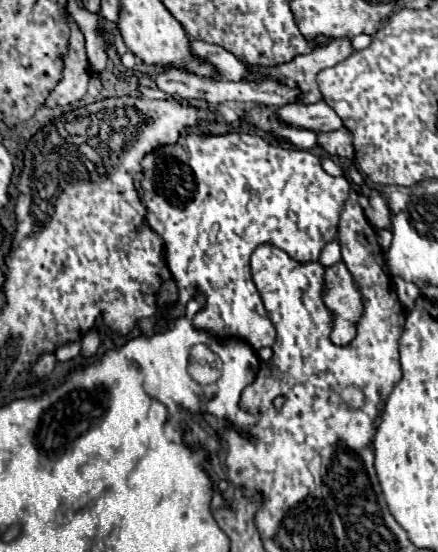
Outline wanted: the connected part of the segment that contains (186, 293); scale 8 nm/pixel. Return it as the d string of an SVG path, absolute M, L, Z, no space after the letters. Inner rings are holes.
M230 131L230 133L224 133L224 135L212 135L212 133L186 133L186 135L180 135L180 139L174 143L174 145L162 145L162 147L156 147L154 151L150 151L148 155L144 155L144 159L140 161L142 165L142 181L140 181L140 189L142 189L142 203L146 205L148 209L148 225L162 235L162 239L166 241L166 249L168 249L168 267L172 271L172 277L176 279L178 283L178 289L180 289L180 299L178 303L168 311L168 321L172 325L172 321L176 317L182 317L186 313L186 303L190 299L194 299L196 295L202 295L206 301L204 301L204 307L194 315L194 327L200 329L200 331L206 331L210 337L214 339L230 339L230 337L236 337L236 339L242 339L246 341L248 345L252 345L256 351L262 349L262 347L272 347L274 341L276 341L276 329L264 309L264 303L262 303L262 297L258 295L256 291L256 285L252 281L252 275L250 275L250 255L252 251L256 249L256 245L260 243L268 243L268 245L274 245L282 251L286 251L294 261L298 263L308 263L308 261L318 261L320 257L320 251L326 243L330 243L332 239L336 239L336 227L338 227L338 217L340 217L340 211L342 211L342 205L350 193L350 183L344 175L340 177L332 177L328 175L322 165L320 165L320 159L316 155L312 155L310 151L302 151L302 149L282 149L282 147L274 147L270 143L266 143L260 135L254 135L254 133L240 133L240 131ZM212 227L218 227L216 231L216 243L214 245L208 245L208 237L210 237L210 231Z

